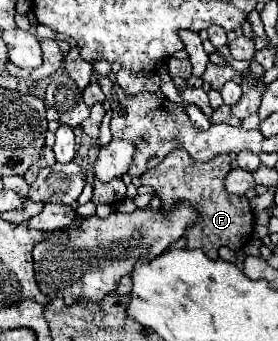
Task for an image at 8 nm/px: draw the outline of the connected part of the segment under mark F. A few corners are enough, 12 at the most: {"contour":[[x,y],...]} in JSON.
{"contour":[[171,151],[141,175],[163,213],[189,203],[201,215],[187,249],[209,259],[249,243],[255,213],[229,195],[229,155],[201,163]]}

